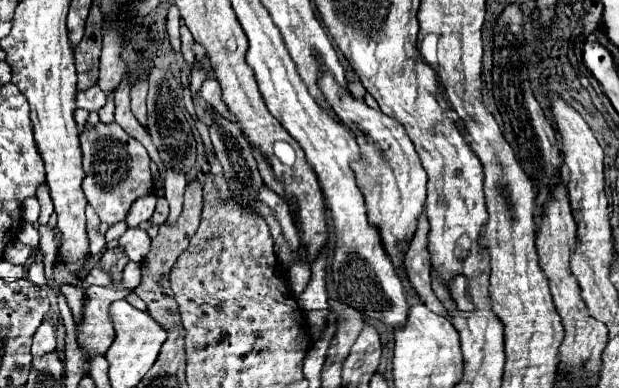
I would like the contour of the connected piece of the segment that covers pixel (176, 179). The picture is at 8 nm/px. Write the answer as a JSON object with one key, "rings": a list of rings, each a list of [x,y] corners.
{"rings":[[[166,165],[166,175],[164,175],[164,191],[166,199],[170,203],[170,215],[166,223],[174,223],[182,211],[182,195],[186,187],[186,177],[184,173],[176,173],[172,165]]]}

